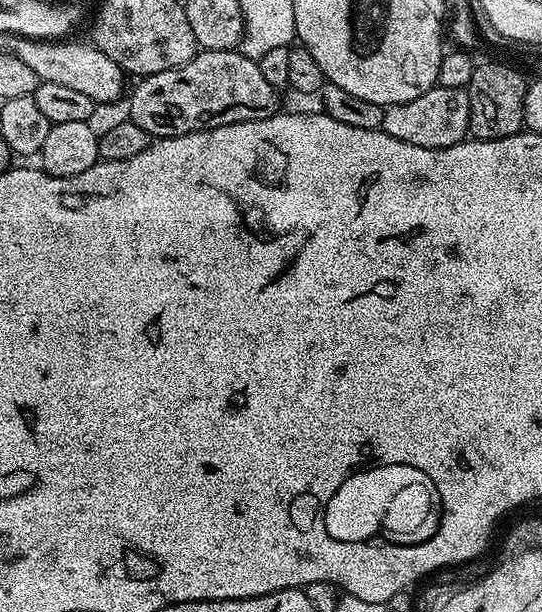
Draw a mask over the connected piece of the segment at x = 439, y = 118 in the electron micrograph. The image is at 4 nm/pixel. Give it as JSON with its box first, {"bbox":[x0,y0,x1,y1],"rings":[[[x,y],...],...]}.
{"bbox":[383,87,469,149],"rings":[[[438,87],[409,99],[409,103],[389,105],[383,111],[383,132],[413,143],[417,147],[444,149],[464,140],[469,133],[469,95],[466,89],[440,89]]]}

